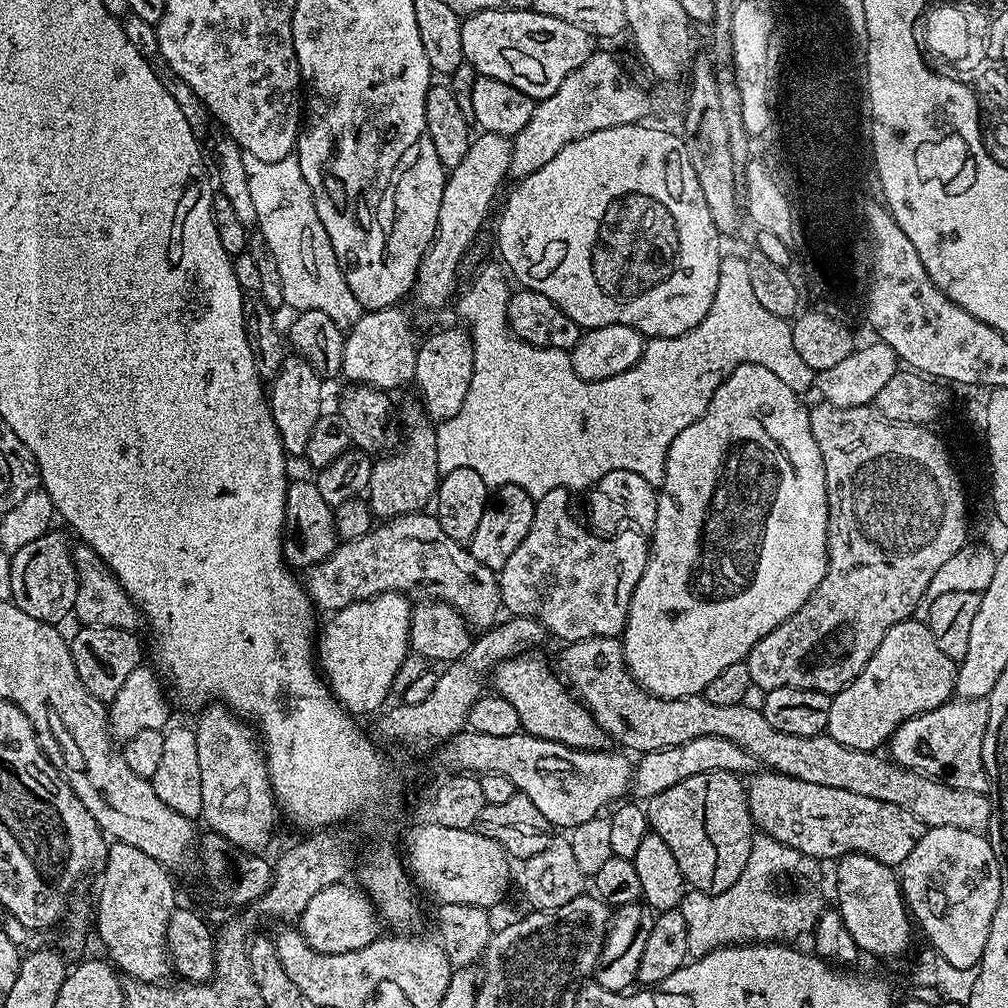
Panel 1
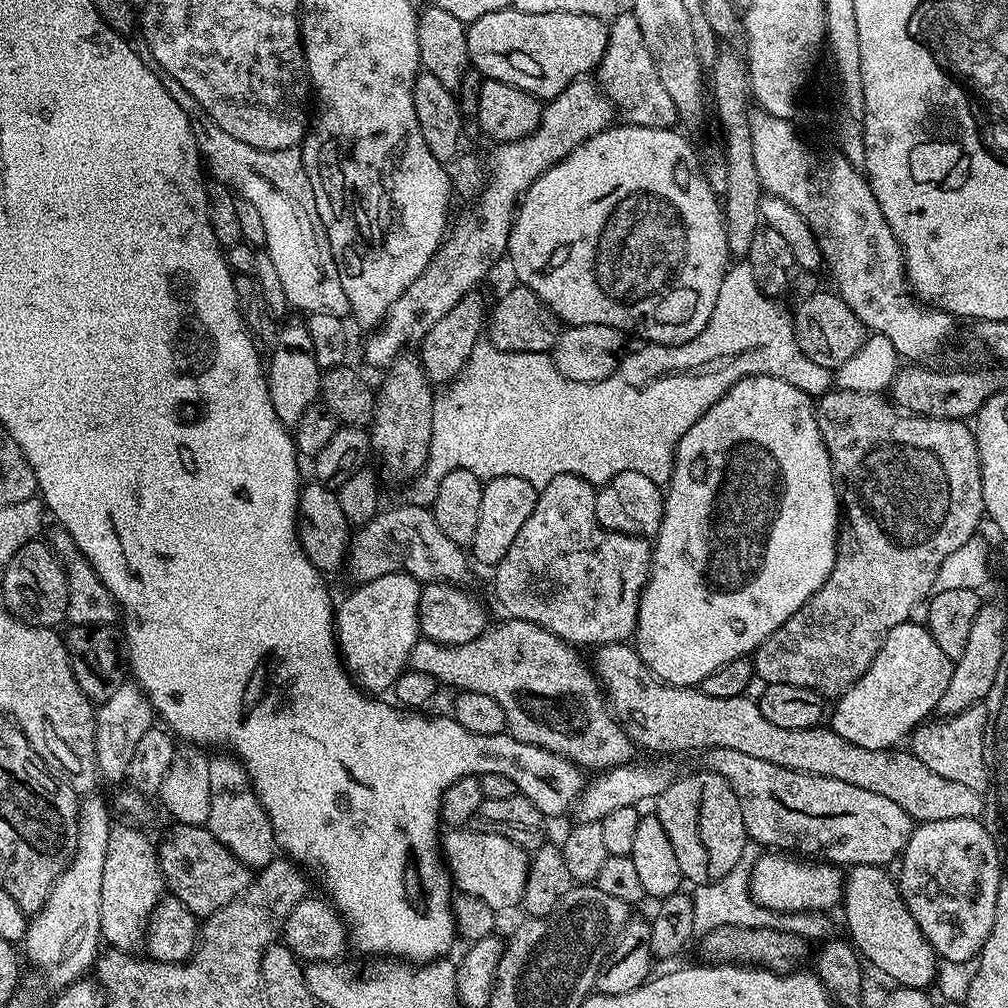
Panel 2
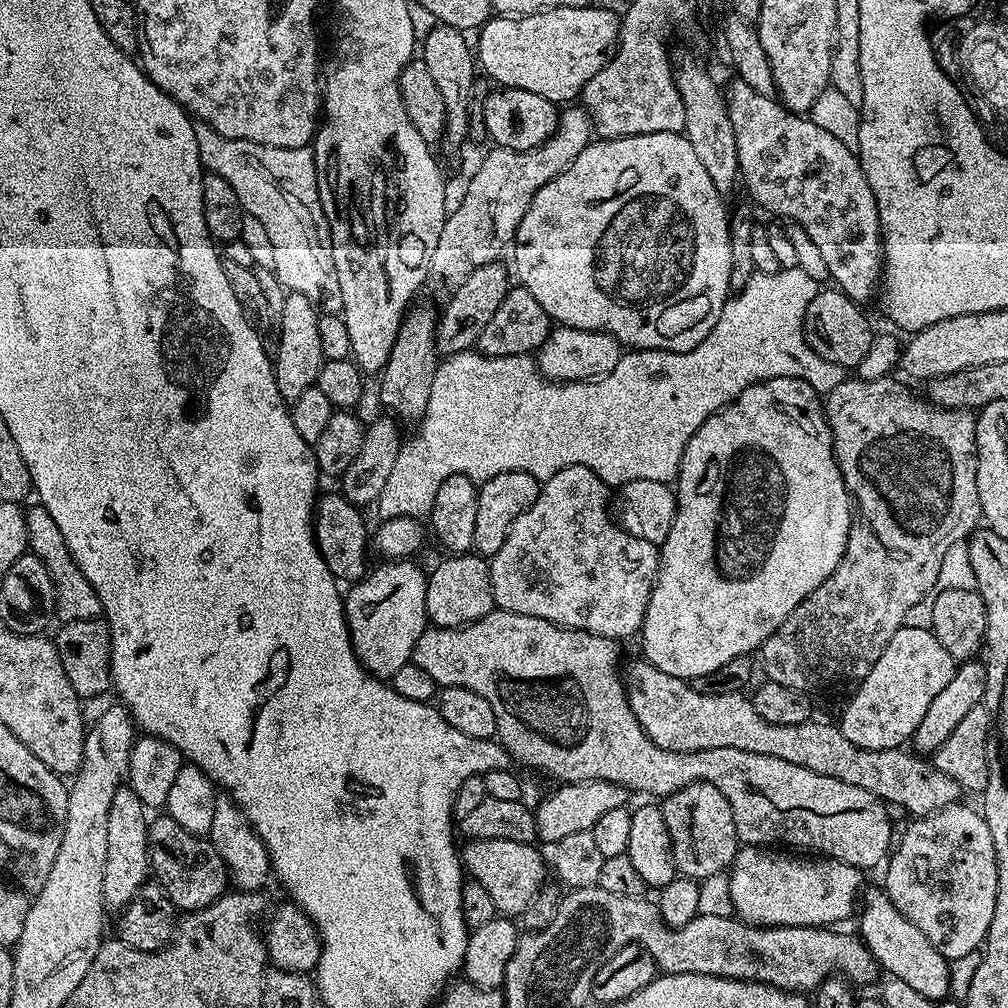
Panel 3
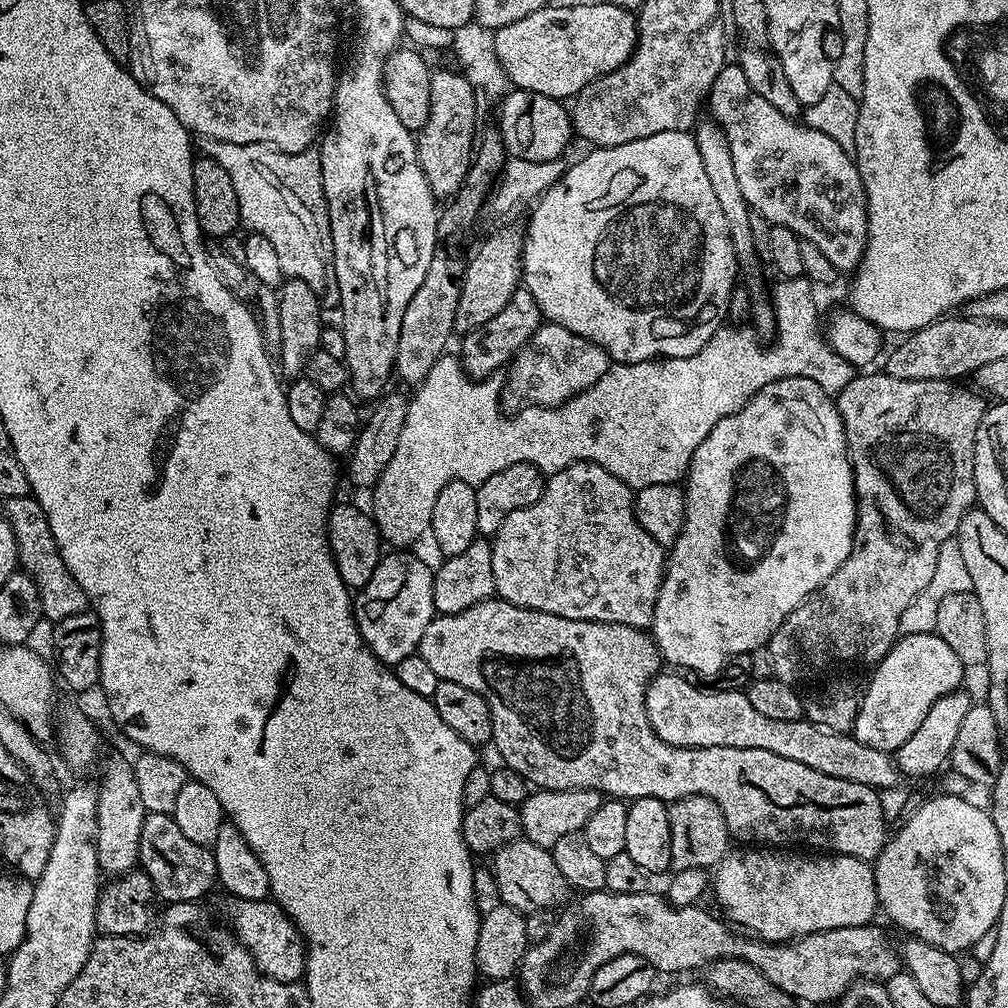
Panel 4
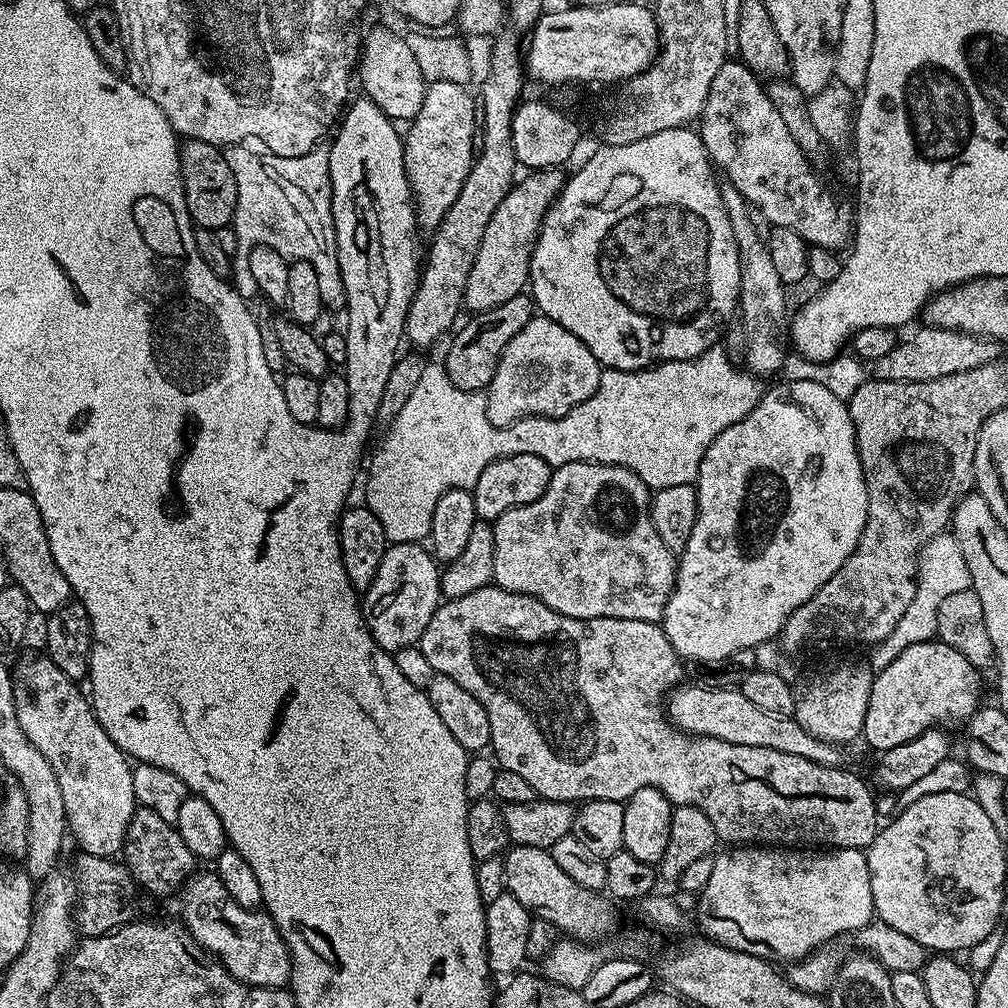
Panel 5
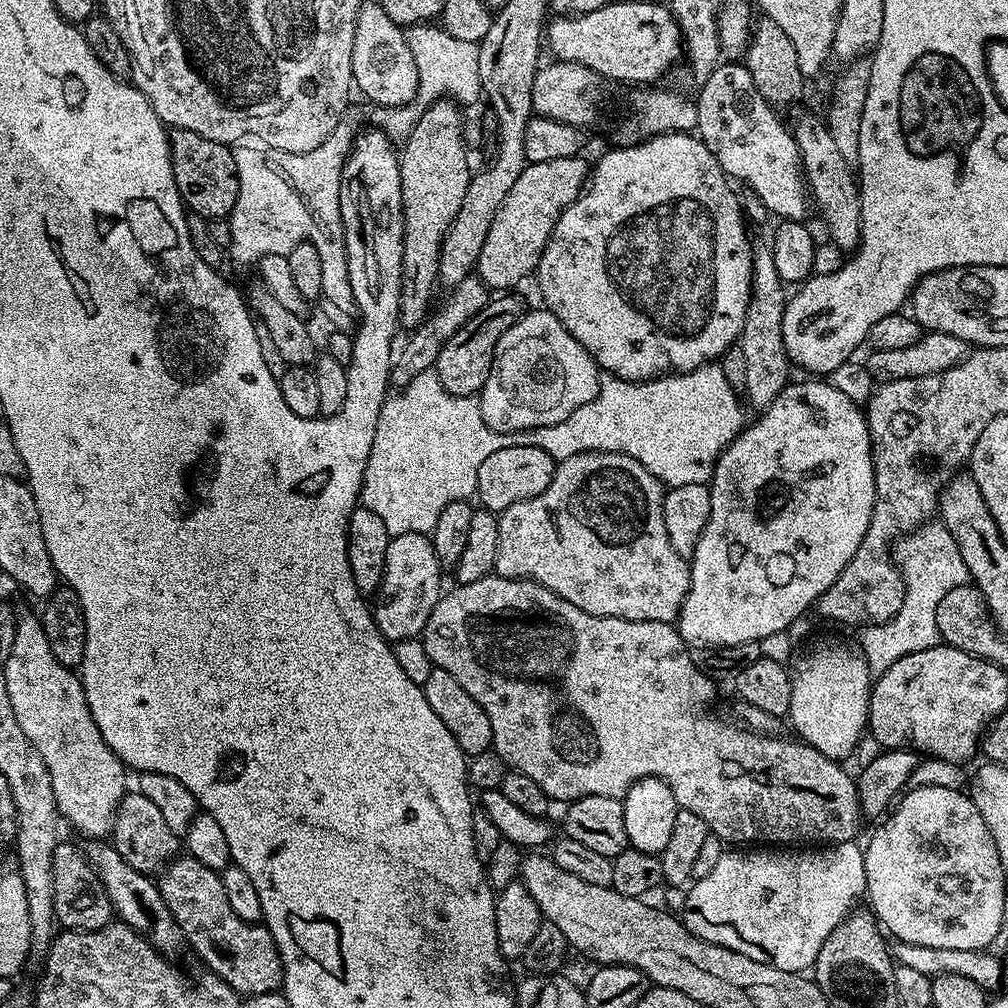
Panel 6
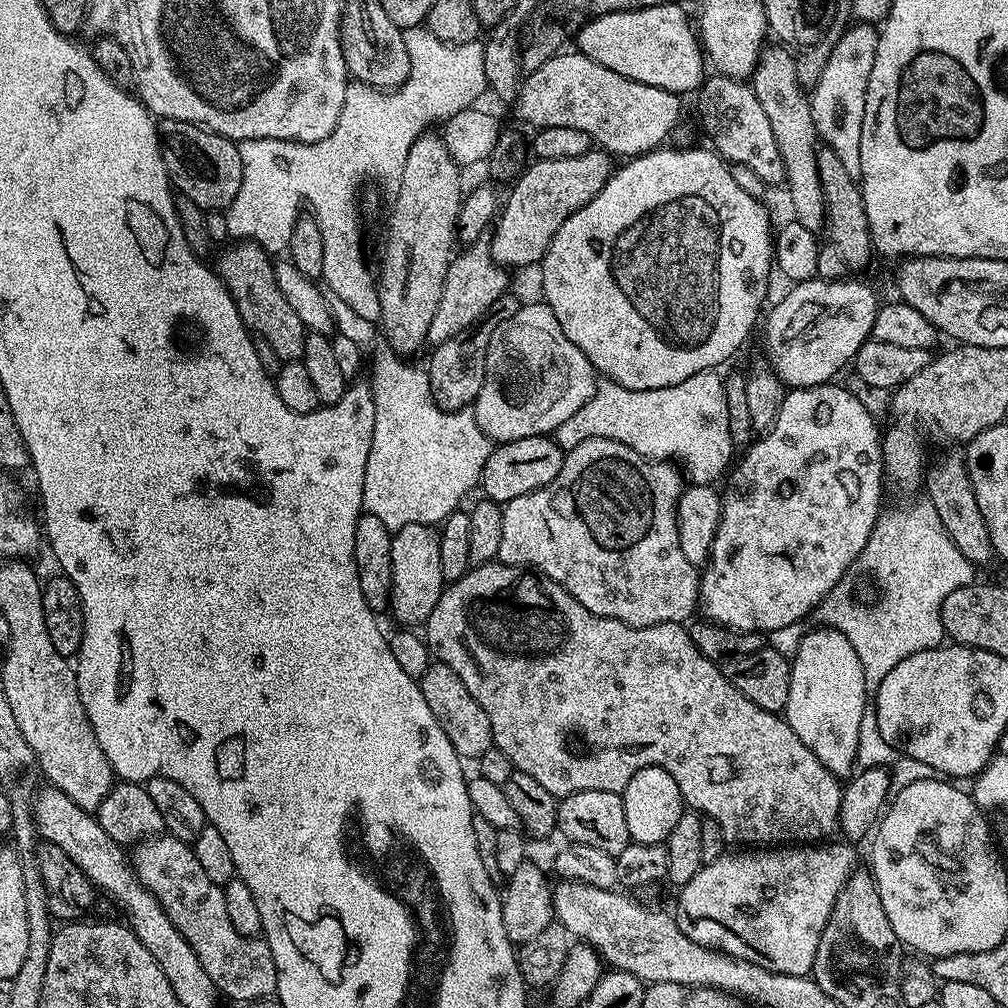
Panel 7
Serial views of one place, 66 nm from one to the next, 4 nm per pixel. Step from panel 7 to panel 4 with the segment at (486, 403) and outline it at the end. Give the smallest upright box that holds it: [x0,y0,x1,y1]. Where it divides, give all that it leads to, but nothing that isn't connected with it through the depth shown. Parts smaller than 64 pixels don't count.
[502,322,610,408]

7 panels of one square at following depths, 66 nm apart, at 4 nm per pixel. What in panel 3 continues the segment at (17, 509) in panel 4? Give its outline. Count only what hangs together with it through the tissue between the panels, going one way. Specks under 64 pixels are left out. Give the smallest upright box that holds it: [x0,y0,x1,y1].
[24,502,101,624]

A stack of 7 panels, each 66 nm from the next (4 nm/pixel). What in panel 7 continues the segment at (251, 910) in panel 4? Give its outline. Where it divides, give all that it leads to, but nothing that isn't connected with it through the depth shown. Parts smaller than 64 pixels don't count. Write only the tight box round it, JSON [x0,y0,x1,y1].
[130,834,276,1000]

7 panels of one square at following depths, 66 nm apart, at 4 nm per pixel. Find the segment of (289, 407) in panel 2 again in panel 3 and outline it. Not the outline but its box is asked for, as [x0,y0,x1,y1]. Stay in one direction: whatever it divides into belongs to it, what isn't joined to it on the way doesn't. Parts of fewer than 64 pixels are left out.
[274,292,325,402]

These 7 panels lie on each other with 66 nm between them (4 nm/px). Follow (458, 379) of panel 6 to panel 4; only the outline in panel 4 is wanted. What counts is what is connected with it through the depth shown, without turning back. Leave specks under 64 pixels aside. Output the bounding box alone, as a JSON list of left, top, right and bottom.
[459,286,542,378]

